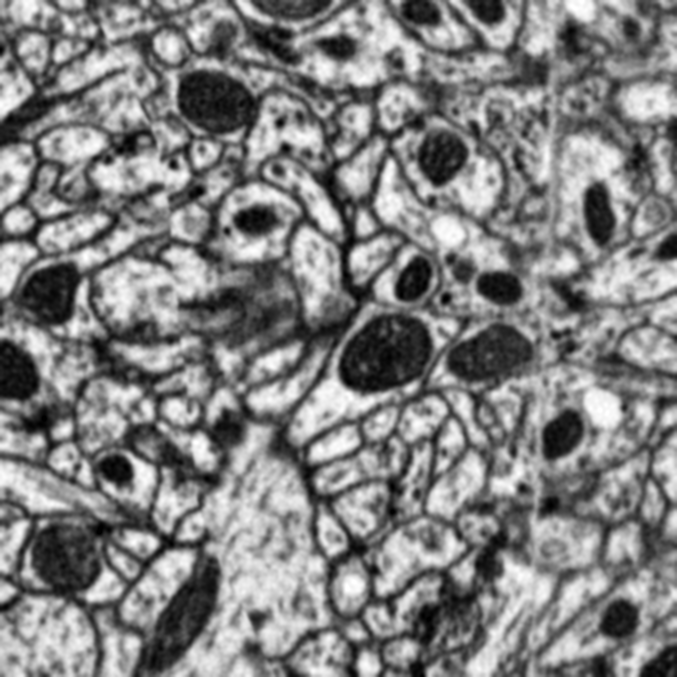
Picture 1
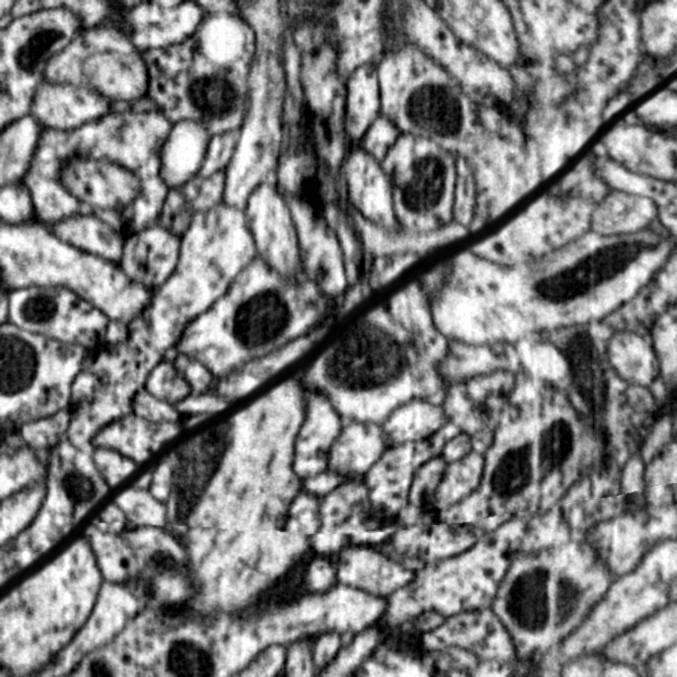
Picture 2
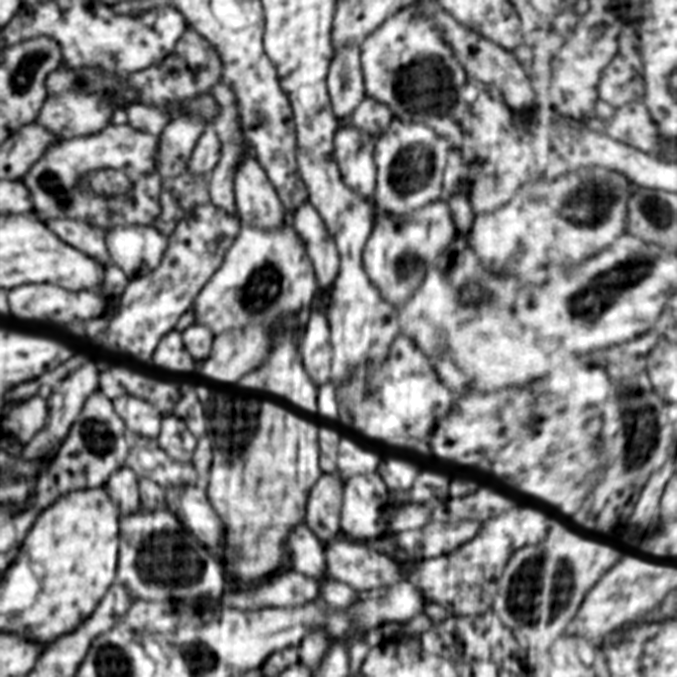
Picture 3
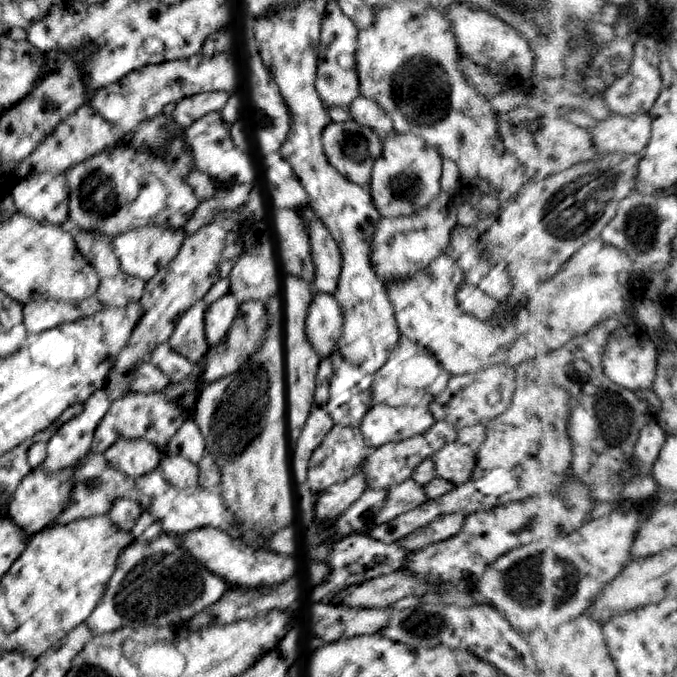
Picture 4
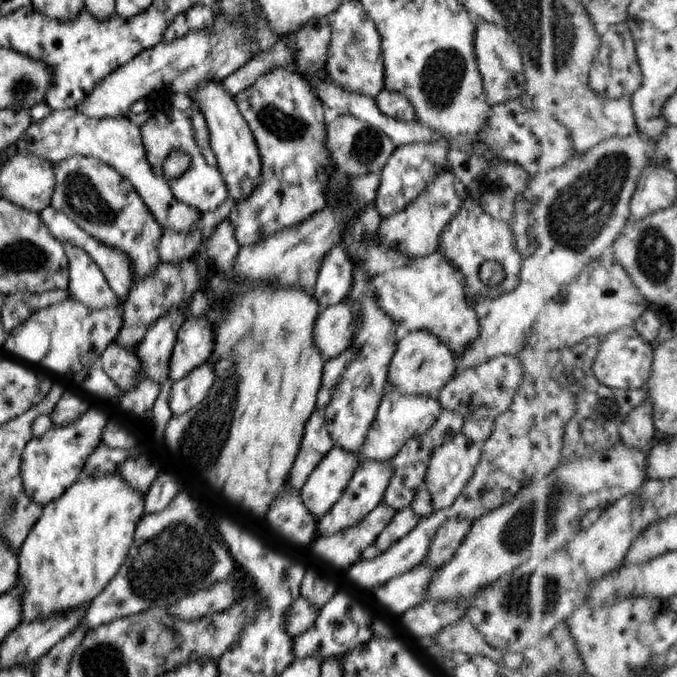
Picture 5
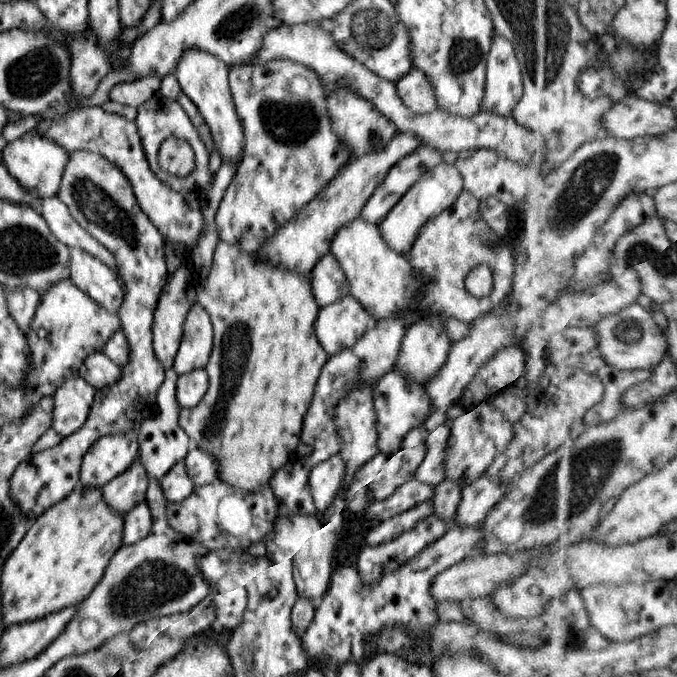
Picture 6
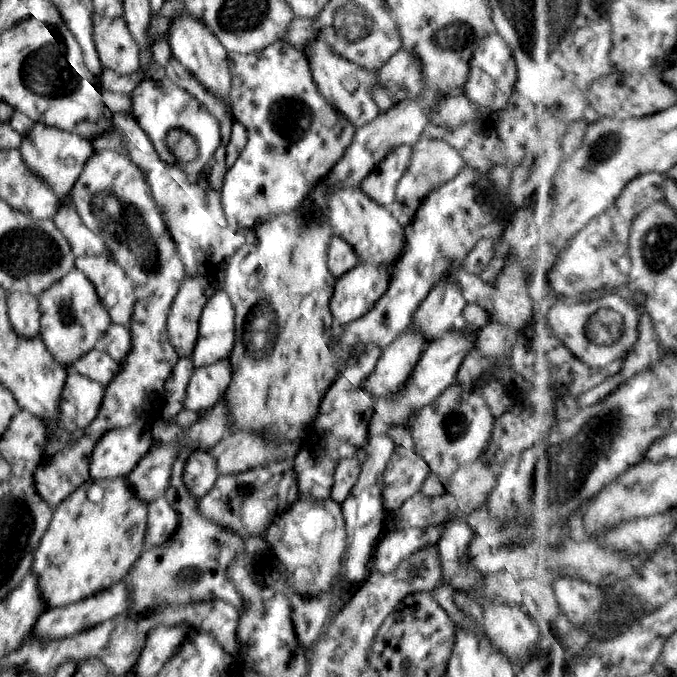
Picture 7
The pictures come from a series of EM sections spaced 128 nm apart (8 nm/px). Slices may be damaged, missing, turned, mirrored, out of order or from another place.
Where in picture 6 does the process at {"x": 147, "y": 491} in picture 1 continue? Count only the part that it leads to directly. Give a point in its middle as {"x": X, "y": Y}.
{"x": 112, "y": 457}

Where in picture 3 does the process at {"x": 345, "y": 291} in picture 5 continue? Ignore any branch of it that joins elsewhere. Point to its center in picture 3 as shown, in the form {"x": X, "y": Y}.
{"x": 319, "y": 244}

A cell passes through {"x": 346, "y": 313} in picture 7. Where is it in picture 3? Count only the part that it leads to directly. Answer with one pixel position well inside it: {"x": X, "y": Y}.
{"x": 316, "y": 346}

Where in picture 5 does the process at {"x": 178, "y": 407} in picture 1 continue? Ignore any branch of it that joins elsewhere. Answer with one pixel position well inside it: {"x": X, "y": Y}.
{"x": 155, "y": 354}

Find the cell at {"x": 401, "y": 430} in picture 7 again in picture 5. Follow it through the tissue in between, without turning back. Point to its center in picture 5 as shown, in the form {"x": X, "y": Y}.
{"x": 371, "y": 481}

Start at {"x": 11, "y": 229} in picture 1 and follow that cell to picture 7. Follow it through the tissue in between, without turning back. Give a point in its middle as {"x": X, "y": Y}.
{"x": 59, "y": 157}

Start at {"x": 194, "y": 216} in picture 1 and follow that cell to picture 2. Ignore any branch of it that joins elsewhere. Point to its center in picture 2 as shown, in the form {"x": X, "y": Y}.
{"x": 150, "y": 257}

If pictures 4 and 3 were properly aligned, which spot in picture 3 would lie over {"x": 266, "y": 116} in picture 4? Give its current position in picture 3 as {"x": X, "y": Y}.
{"x": 279, "y": 117}

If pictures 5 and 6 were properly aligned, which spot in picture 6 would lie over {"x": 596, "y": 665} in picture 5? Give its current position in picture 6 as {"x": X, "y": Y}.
{"x": 622, "y": 641}

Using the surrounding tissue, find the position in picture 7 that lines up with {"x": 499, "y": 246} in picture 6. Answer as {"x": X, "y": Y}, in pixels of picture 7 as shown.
{"x": 508, "y": 225}

